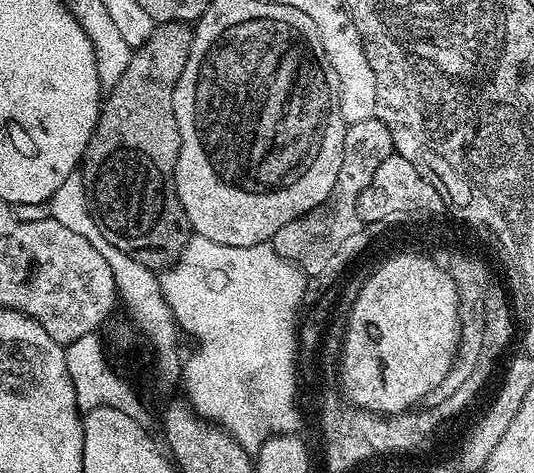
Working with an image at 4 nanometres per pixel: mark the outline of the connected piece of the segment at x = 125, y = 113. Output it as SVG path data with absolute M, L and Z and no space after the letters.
M161 22L153 29L150 40L146 40L146 44L139 46L135 53L133 53L126 72L122 72L122 80L118 80L118 84L114 84L107 91L100 108L100 119L96 121L96 131L90 136L88 147L84 149L82 177L84 187L88 189L90 206L94 211L94 217L99 229L101 231L105 230L112 237L112 242L117 246L117 251L138 252L134 250L149 250L152 254L172 254L172 256L178 256L183 252L184 246L188 243L190 237L188 217L182 208L180 197L176 191L176 165L178 164L178 156L180 155L180 129L178 128L178 120L174 116L172 90L176 86L178 76L188 59L188 53L192 47L192 32L193 27L186 22Z

